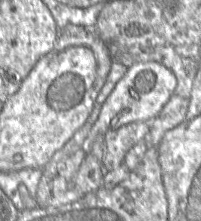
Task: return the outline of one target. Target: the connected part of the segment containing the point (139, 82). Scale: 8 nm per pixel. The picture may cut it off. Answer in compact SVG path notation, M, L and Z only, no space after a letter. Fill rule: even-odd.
M143 62L129 67L103 103L98 119L84 141L84 152L91 151L91 145L99 135L105 135L108 131L131 122L152 121L170 99L176 85L177 80L173 72L158 62Z

